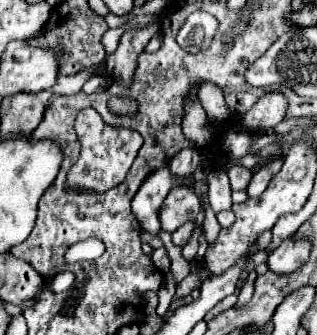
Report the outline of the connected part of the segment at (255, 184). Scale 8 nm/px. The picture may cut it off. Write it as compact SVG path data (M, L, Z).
M277 158L275 162L263 166L259 172L255 172L253 178L251 178L251 182L249 182L249 186L247 186L247 194L249 194L251 198L253 198L253 196L261 196L261 194L265 192L265 188L269 186L273 174L277 174L277 172L281 170L281 166L283 166L283 160Z

